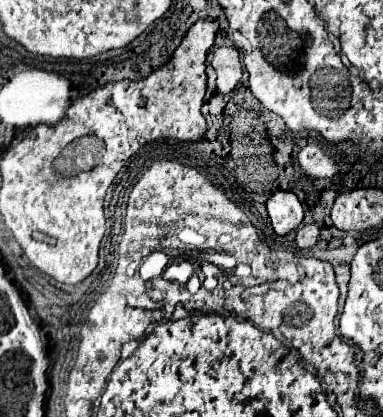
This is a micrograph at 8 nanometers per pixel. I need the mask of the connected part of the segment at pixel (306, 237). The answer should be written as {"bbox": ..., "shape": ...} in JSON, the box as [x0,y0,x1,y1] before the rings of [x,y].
{"bbox":[296,224,319,249],"shape":[[[303,224],[296,230],[296,244],[300,249],[309,249],[319,236],[319,226],[317,224]]]}

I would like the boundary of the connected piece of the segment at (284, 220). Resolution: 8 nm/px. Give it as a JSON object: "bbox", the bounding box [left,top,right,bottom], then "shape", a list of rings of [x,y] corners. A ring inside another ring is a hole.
{"bbox":[265,190,303,236],"shape":[[[279,190],[265,202],[265,206],[271,226],[279,236],[295,230],[303,220],[303,206],[293,192]]]}

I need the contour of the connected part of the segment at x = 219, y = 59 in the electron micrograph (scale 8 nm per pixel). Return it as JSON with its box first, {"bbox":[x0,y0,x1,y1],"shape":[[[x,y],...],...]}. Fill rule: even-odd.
{"bbox":[211,46,243,94],"shape":[[[221,46],[213,52],[211,66],[217,72],[217,90],[221,94],[229,94],[241,82],[243,64],[239,58],[239,50],[227,46]]]}

